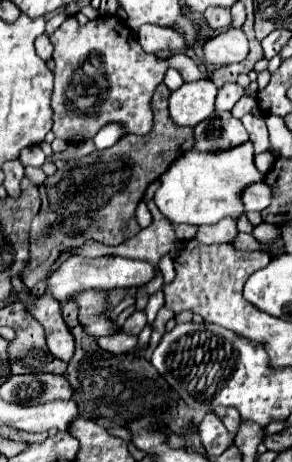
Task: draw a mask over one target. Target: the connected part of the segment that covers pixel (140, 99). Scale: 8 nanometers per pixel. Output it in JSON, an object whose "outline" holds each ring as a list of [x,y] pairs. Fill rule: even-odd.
{"outline":[[[68,16],[64,24],[50,36],[50,42],[54,44],[54,92],[52,92],[52,132],[56,138],[62,138],[66,142],[84,142],[98,134],[98,130],[110,122],[122,124],[124,132],[128,134],[148,134],[152,130],[152,94],[156,86],[164,80],[166,70],[172,66],[183,75],[184,82],[209,78],[208,73],[200,72],[200,68],[194,64],[192,58],[184,54],[170,56],[168,60],[158,60],[154,54],[148,54],[138,44],[134,32],[116,16],[98,16],[96,20],[90,20],[86,26],[80,26],[74,16]]]}

